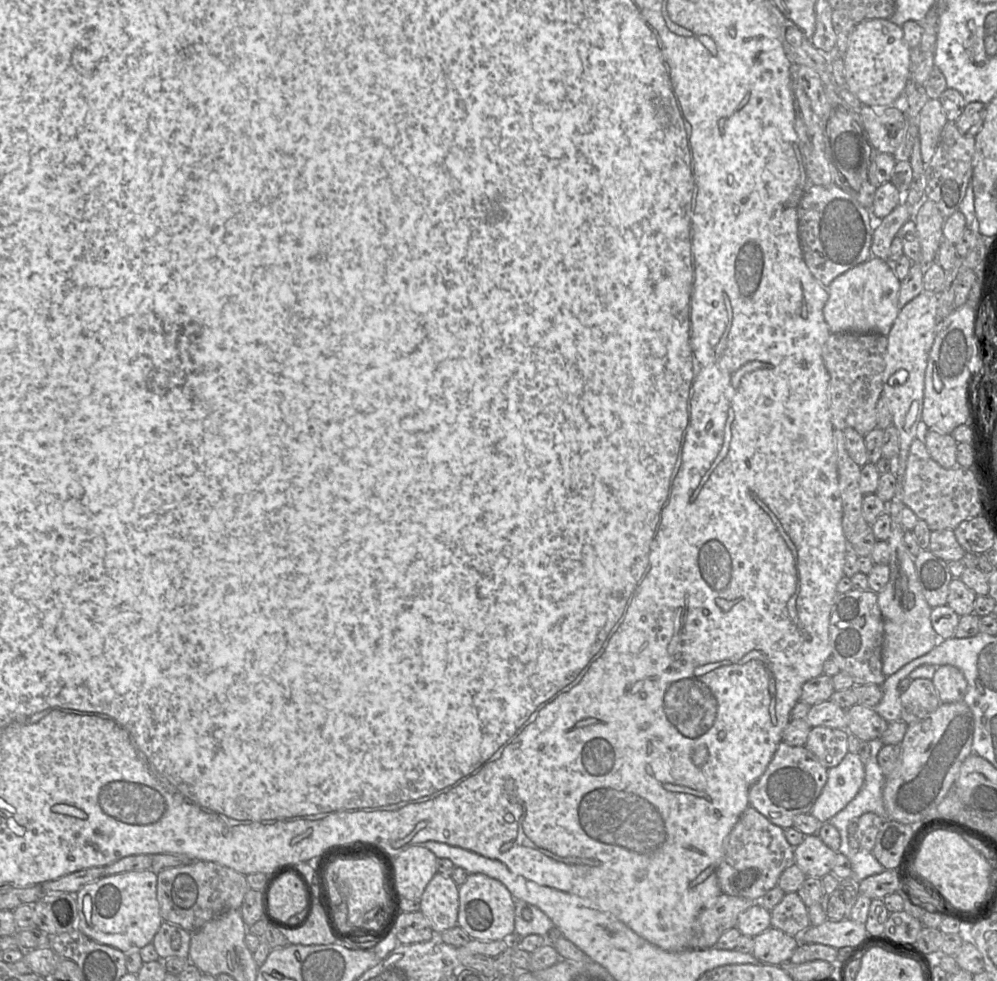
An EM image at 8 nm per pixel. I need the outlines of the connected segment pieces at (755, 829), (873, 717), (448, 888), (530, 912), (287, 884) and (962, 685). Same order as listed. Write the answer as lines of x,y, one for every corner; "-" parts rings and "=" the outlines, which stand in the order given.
748,806
725,842
723,857
717,868
718,883
722,894
756,900
773,889
782,872
792,864
794,847
786,840
784,829
=
855,704
847,709
846,714
846,730
861,741
879,739
888,726
888,722
871,707
=
436,873
420,898
420,911
439,934
458,924
459,886
451,876
=
523,900
515,901
515,934
517,937
531,934
546,937
553,927
551,919
539,908
=
285,874
269,889
267,910
277,921
287,921
305,908
306,898
301,881
294,874
=
951,665
939,666
932,678
940,704
954,703
964,699
967,681
963,673

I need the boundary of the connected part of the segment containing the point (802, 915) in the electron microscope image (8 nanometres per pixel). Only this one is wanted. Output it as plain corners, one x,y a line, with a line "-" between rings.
797,892
786,893
771,911
771,927
796,936
810,926
808,907

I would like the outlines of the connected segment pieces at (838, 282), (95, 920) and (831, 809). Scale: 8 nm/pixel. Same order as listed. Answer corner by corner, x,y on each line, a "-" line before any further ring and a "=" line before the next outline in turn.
877,257
837,276
827,286
828,299
823,308
830,332
874,332
887,336
901,309
898,303
900,282
886,261
=
152,869
106,875
77,891
76,900
78,907
77,929
92,940
122,952
139,951
142,947
152,943
163,923
157,900
157,873
=
848,752
837,766
828,769
827,781
809,813
821,823
827,822
857,795
864,775
858,755

